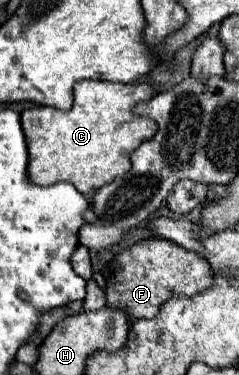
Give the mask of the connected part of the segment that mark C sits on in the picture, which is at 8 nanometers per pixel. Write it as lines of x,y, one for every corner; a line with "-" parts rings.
82,80
82,82
78,82
78,84
74,86
74,106
72,106
70,110
58,110
58,108
48,108
48,106
34,106
34,108
24,110
24,112
20,114
20,122
22,122
22,130
26,132
24,138
26,138
26,148
28,148
28,178
30,178
34,184
38,184
38,186
50,186
50,184
56,184
56,182
66,180
66,182
72,182
78,192
90,194
92,190
98,190
98,188
110,184
114,178
124,176
124,174
130,170
130,160
128,160
130,152
136,150
144,140
152,138
152,134
156,132
156,124
154,124
152,120
148,120
148,118
134,116
134,114
132,114
132,108
134,108
138,102
142,102
142,100
150,100
156,92
158,92
158,88
152,86
152,84
116,84
116,82

